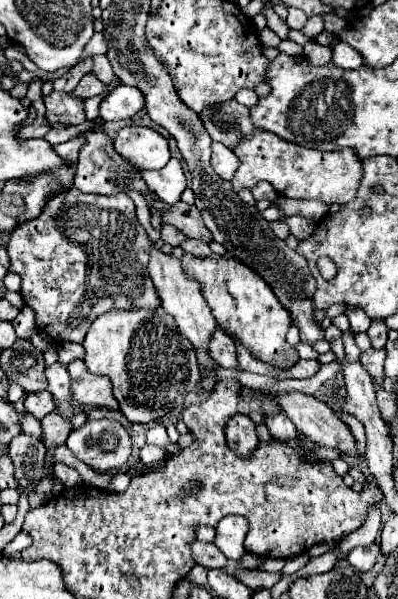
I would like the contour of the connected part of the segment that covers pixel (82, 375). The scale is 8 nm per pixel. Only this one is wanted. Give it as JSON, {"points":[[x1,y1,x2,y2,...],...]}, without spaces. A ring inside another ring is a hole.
{"points":[[82,359,70,361,66,369,70,375,70,393,74,401,88,407,106,407,112,411,118,409,118,403,114,403,110,395,110,379,90,375]]}

